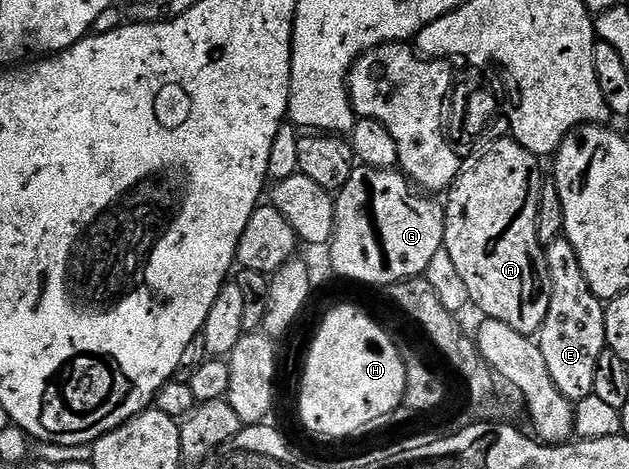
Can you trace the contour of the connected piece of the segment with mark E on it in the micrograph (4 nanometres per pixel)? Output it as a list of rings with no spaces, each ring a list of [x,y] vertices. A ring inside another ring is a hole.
[[[560,236],[550,241],[546,256],[550,270],[551,302],[545,325],[539,333],[541,353],[552,381],[569,401],[576,402],[593,395],[599,354],[607,348],[607,312],[602,301],[590,289],[568,239]]]

